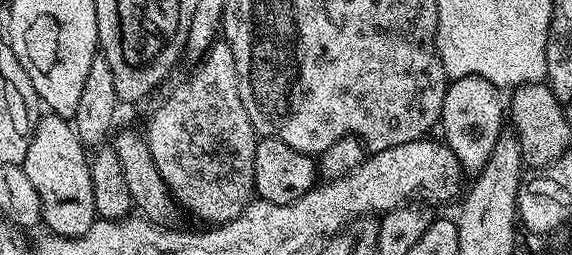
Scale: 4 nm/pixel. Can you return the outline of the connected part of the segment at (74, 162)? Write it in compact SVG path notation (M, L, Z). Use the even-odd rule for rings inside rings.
M44 113L36 120L32 140L22 164L30 185L38 189L42 205L40 218L53 235L78 237L90 229L98 216L94 205L94 185L90 181L90 155L69 120Z

